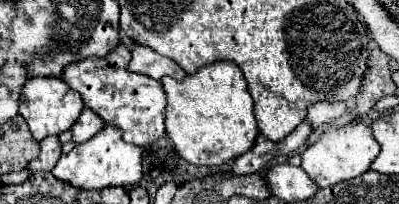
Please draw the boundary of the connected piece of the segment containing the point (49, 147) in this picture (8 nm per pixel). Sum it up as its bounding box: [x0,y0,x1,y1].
[27,135,61,173]

